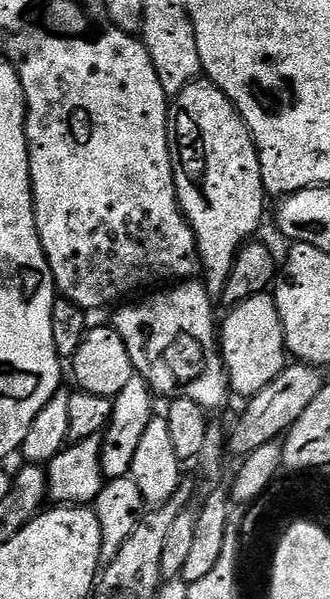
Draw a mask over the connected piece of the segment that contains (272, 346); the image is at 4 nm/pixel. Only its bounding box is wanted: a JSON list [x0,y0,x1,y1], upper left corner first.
[220,292,288,399]

